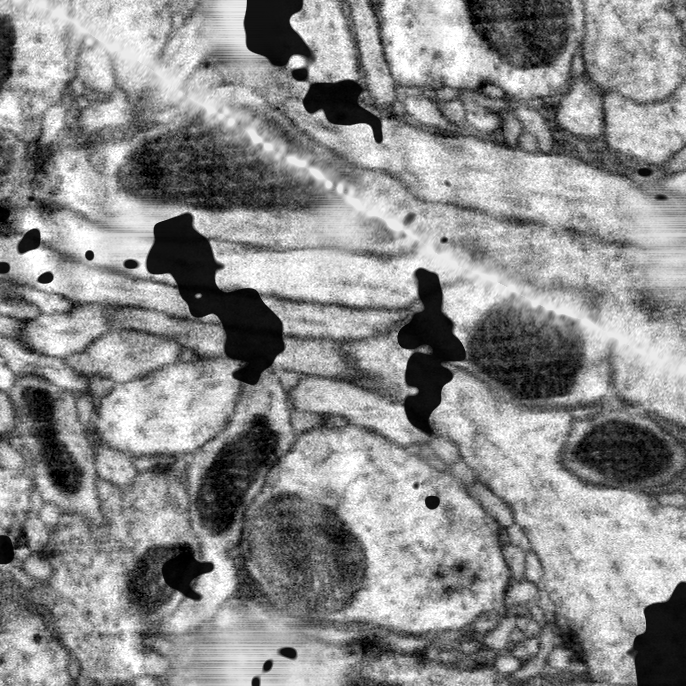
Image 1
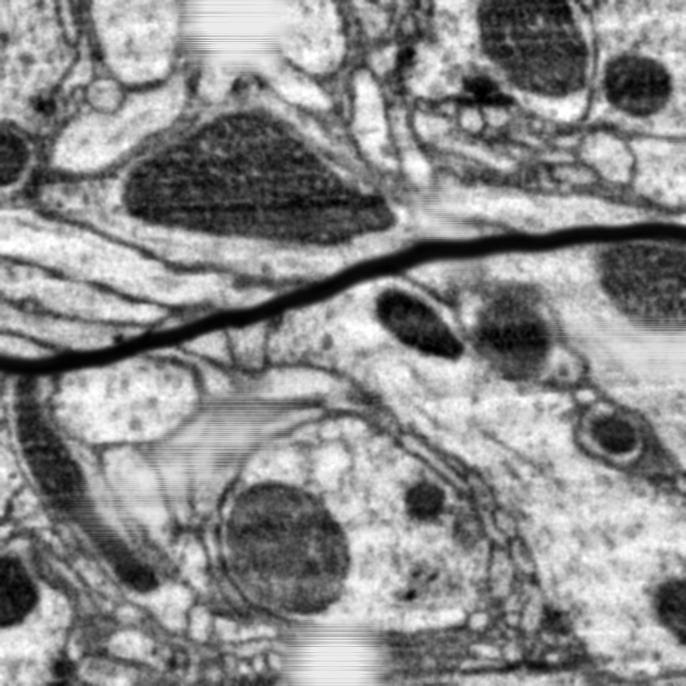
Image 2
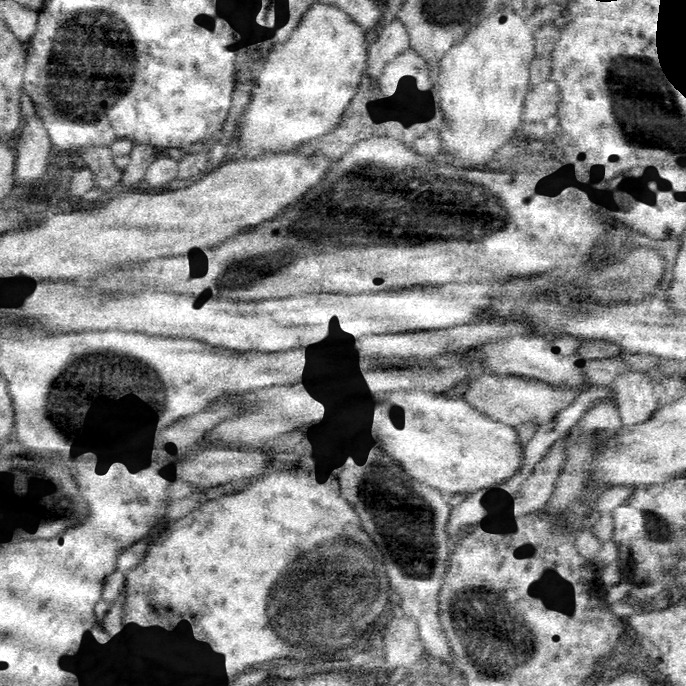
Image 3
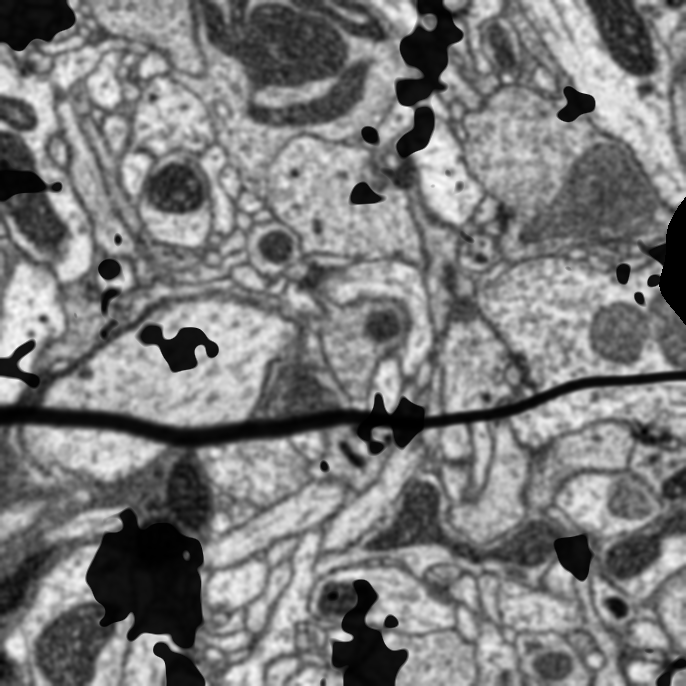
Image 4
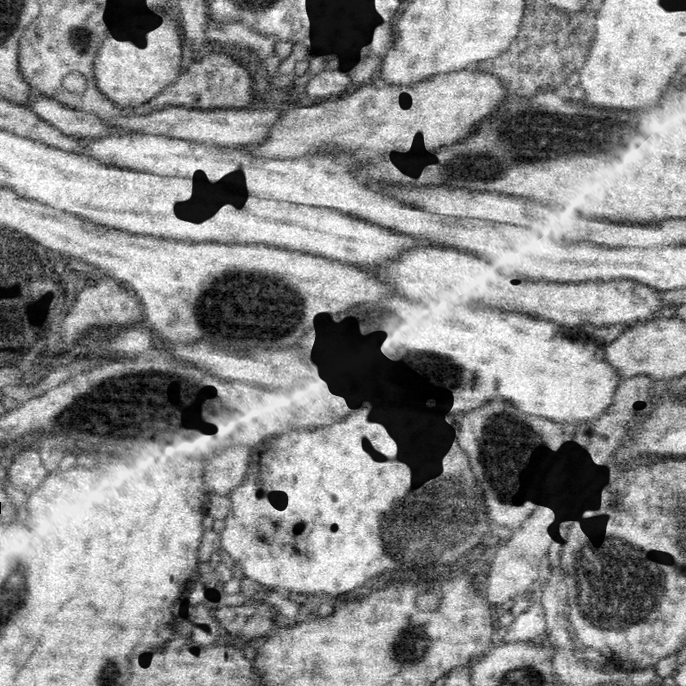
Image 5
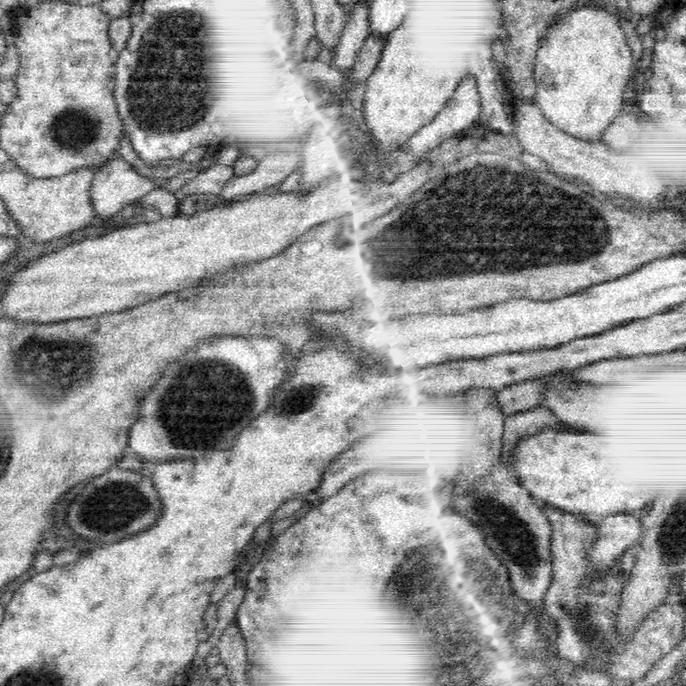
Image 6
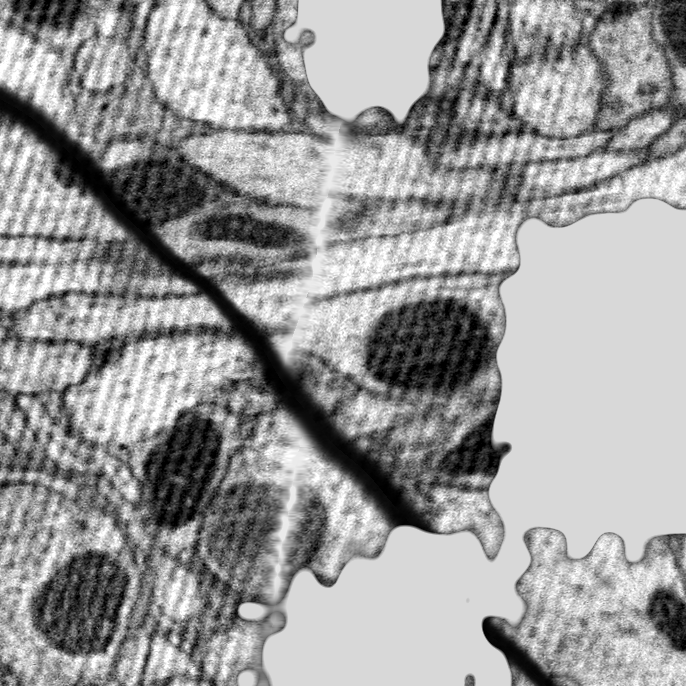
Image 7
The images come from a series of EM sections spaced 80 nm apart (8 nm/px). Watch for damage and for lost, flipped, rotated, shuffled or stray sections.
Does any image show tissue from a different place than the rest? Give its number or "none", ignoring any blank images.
4

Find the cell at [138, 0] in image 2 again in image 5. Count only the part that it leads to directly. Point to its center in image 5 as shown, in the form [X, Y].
[644, 29]

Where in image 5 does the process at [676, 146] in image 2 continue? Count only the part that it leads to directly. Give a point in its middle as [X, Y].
[141, 57]

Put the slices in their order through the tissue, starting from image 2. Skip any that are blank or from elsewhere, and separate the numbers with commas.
2, 6, 1, 3, 7, 5

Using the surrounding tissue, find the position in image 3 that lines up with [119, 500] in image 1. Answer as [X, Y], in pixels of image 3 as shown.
[515, 541]

